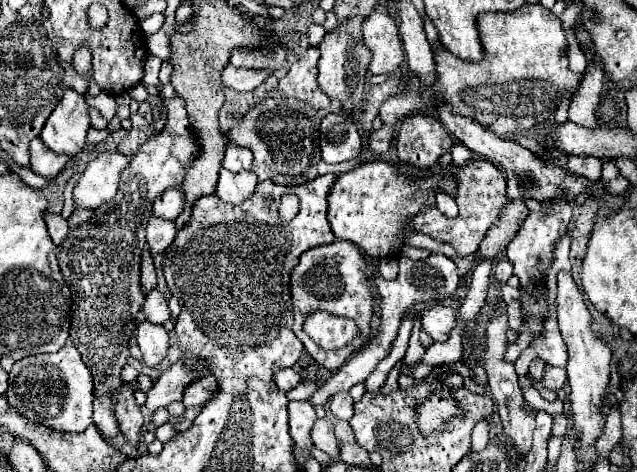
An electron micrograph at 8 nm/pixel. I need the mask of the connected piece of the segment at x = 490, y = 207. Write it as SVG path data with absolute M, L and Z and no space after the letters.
M485 158L471 160L463 166L453 166L451 174L457 182L457 192L455 192L455 200L459 206L457 218L447 218L443 212L439 212L437 204L427 204L427 206L423 206L423 210L419 214L415 214L407 222L407 230L427 234L439 242L447 242L455 248L455 252L459 256L469 256L469 254L477 252L487 230L491 226L499 224L499 216L501 216L503 208L509 204L507 194L505 194L505 176L493 162L489 162Z

